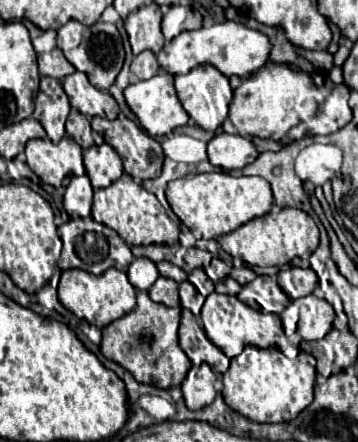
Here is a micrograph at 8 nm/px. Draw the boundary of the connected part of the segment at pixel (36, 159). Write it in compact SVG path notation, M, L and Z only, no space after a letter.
M63 137L59 143L31 139L25 149L27 165L41 181L53 187L61 187L75 175L85 175L81 153L83 149L71 137Z

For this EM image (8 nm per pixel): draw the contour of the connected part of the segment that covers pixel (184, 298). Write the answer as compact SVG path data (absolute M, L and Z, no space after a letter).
M183 281L183 283L179 285L179 297L181 297L181 307L185 307L185 309L189 309L191 313L199 315L205 297L203 297L189 281Z

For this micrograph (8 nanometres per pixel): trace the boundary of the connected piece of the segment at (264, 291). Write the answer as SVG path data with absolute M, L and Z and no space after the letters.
M267 275L247 283L237 297L251 309L257 309L261 313L277 313L277 315L291 303L291 299L283 293L277 281Z

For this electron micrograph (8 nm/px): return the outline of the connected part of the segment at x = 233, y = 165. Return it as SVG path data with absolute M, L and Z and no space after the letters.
M221 133L207 143L207 155L215 167L231 171L253 163L259 157L259 151L249 137Z

